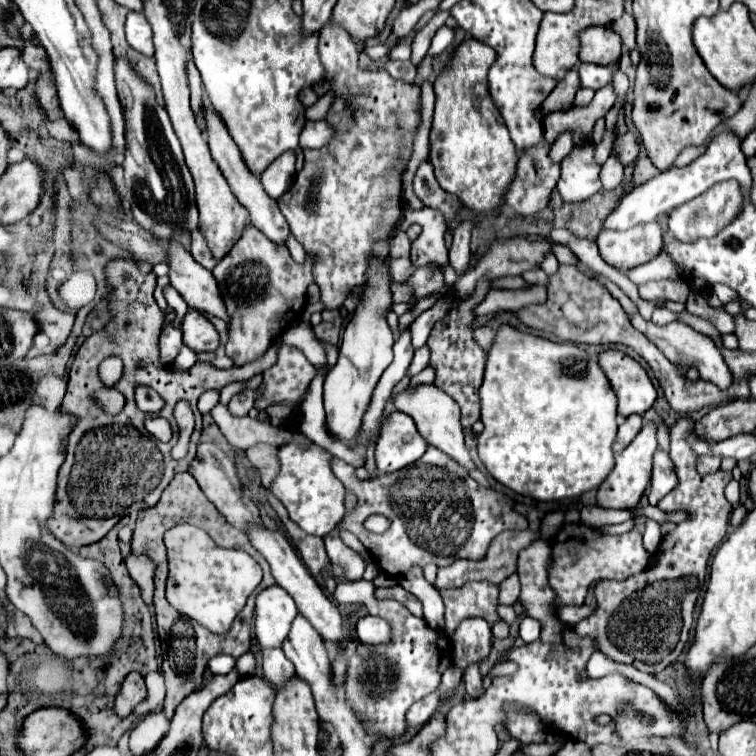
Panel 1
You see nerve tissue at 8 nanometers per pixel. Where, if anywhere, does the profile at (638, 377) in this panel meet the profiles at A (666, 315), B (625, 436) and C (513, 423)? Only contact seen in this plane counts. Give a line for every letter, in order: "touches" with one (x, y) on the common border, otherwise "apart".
A: apart
B: touches (633, 413)
C: touches (610, 384)

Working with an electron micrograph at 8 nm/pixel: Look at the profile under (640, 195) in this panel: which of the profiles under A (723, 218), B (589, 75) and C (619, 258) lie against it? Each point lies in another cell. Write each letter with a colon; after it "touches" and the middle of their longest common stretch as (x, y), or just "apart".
A: touches (707, 189)
B: apart
C: touches (628, 228)

